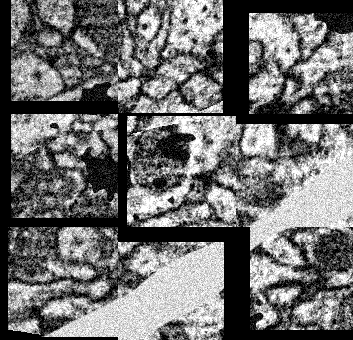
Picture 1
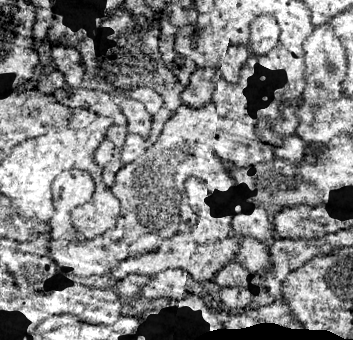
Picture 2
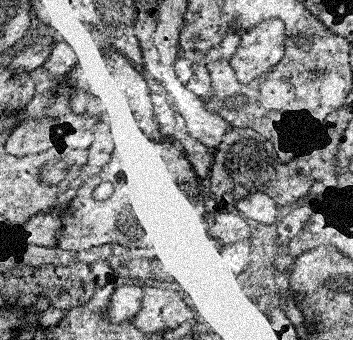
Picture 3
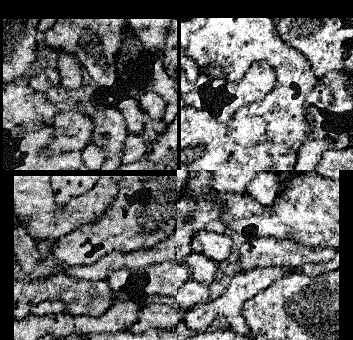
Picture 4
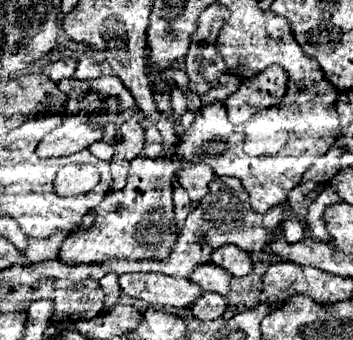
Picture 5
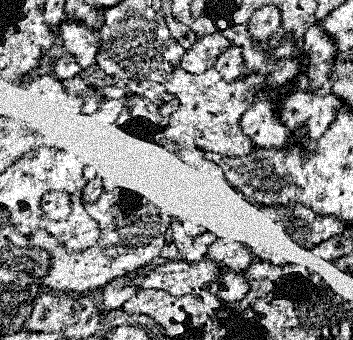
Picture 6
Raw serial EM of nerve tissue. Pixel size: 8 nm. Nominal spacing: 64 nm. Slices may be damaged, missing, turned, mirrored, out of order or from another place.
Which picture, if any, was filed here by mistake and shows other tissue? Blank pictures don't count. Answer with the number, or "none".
none

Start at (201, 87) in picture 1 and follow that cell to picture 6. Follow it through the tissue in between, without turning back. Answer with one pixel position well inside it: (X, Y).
(230, 65)

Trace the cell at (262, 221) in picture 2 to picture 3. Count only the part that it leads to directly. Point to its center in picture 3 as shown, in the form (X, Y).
(258, 206)

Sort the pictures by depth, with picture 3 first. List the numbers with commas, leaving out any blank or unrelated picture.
3, 5, 4, 2, 6, 1

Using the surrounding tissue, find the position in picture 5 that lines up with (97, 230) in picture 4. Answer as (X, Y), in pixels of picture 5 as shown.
(95, 234)

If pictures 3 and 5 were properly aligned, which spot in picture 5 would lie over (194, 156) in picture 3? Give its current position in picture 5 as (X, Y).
(173, 196)

